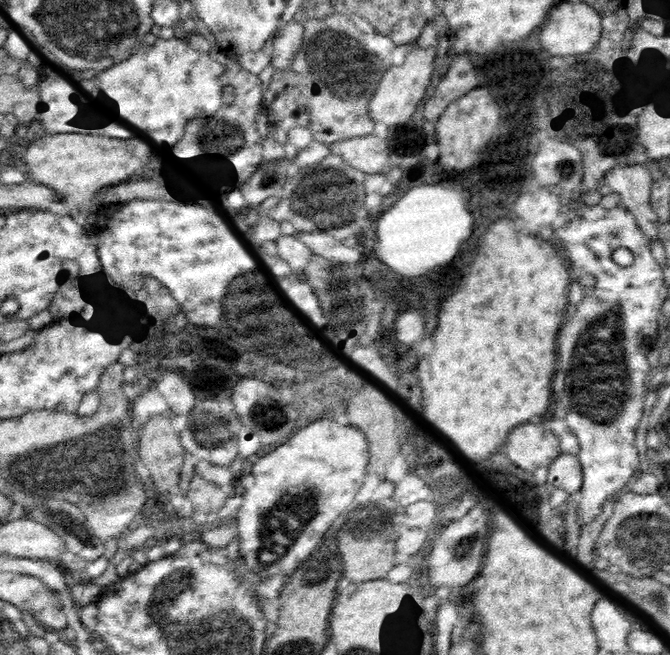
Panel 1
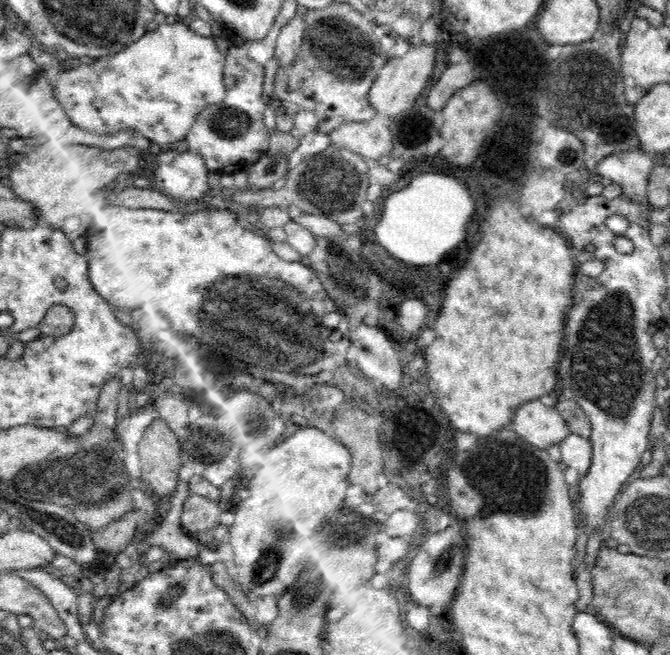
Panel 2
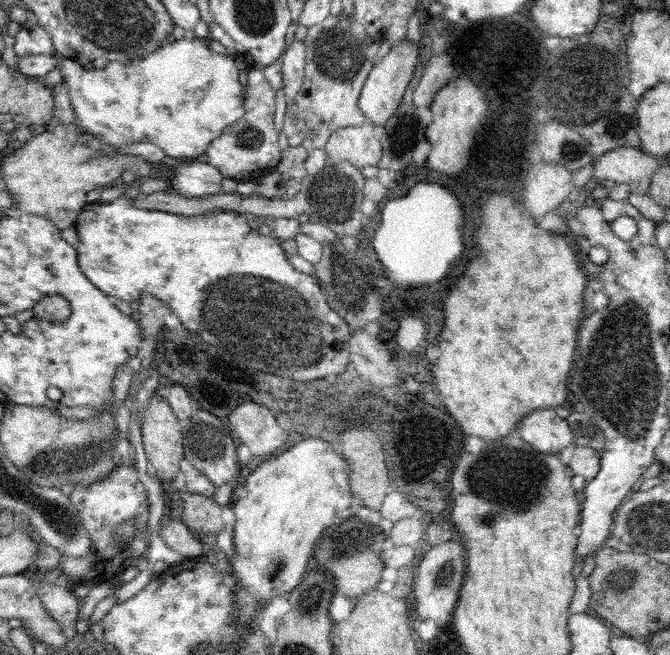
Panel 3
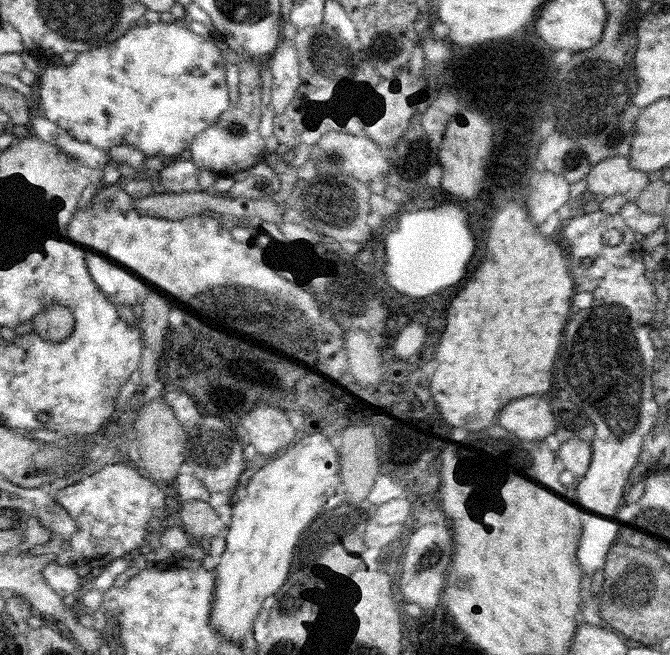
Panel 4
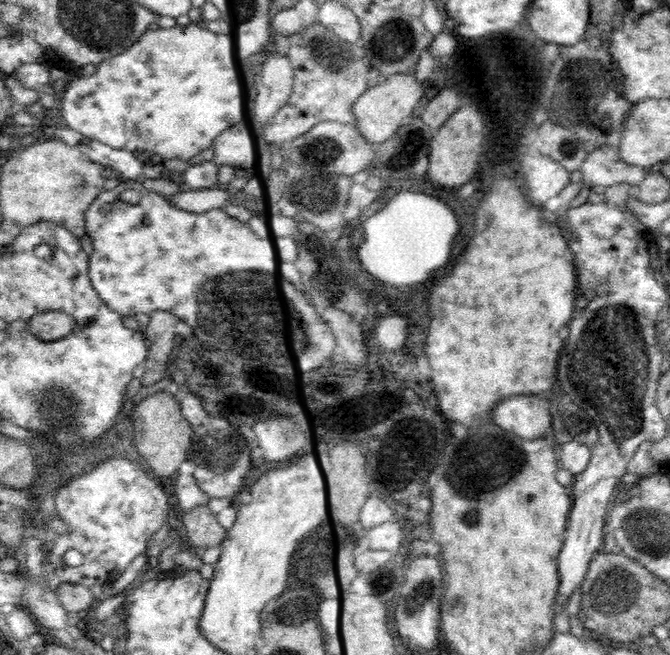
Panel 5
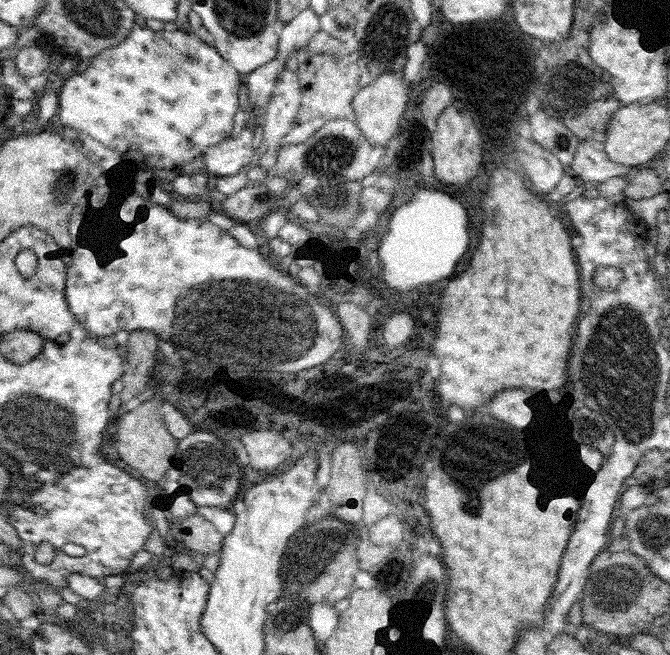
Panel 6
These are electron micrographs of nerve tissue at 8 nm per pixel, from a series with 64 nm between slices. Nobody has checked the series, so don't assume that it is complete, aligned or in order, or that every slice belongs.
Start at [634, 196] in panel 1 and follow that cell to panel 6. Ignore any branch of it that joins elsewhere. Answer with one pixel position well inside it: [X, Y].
[590, 163]

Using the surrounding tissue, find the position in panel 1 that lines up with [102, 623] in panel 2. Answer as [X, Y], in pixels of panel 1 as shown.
[102, 614]

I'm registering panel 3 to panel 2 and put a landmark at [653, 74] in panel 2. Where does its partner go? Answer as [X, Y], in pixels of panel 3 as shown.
[658, 69]

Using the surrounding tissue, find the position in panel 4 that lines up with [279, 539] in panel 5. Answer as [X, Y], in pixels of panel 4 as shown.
[275, 535]

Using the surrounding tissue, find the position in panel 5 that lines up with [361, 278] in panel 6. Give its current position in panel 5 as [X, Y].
[341, 279]

